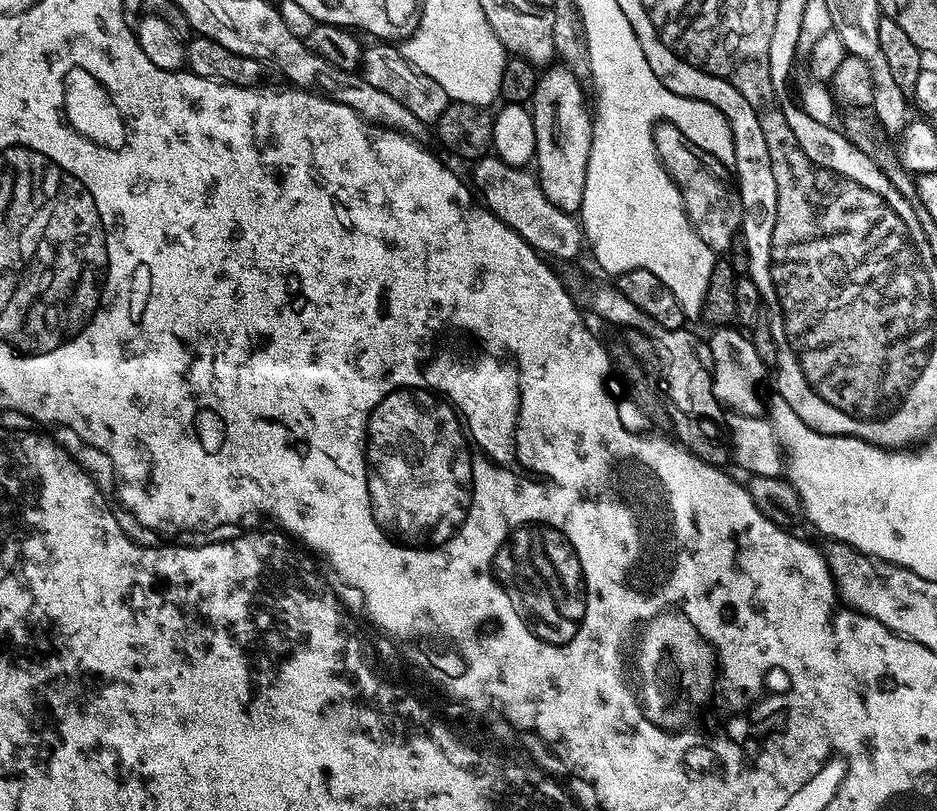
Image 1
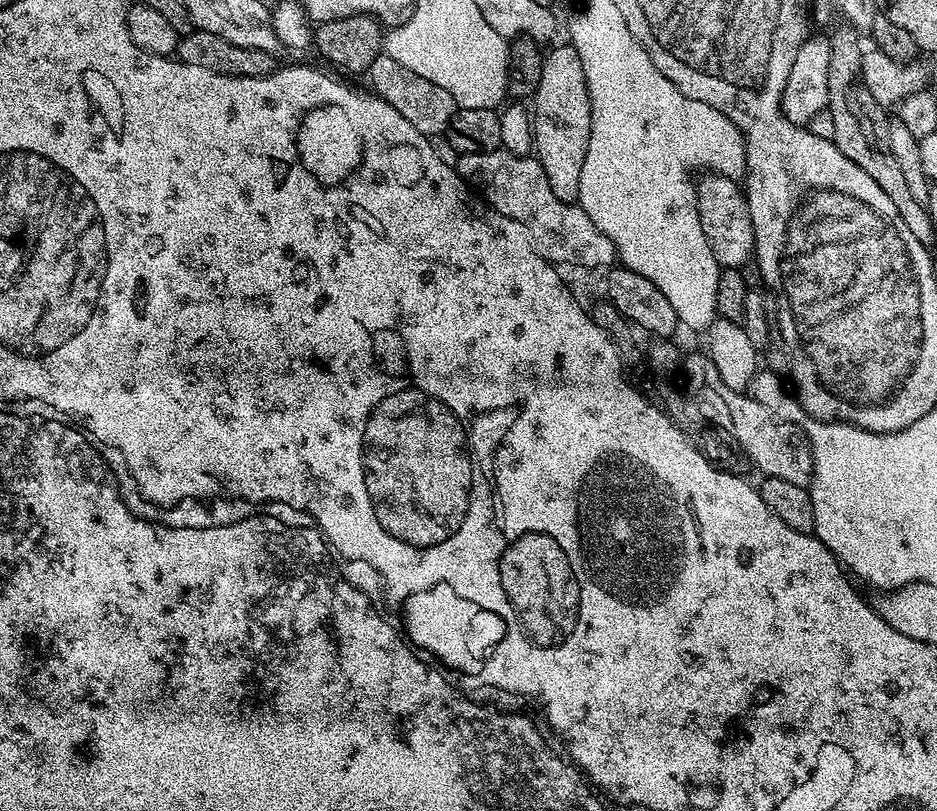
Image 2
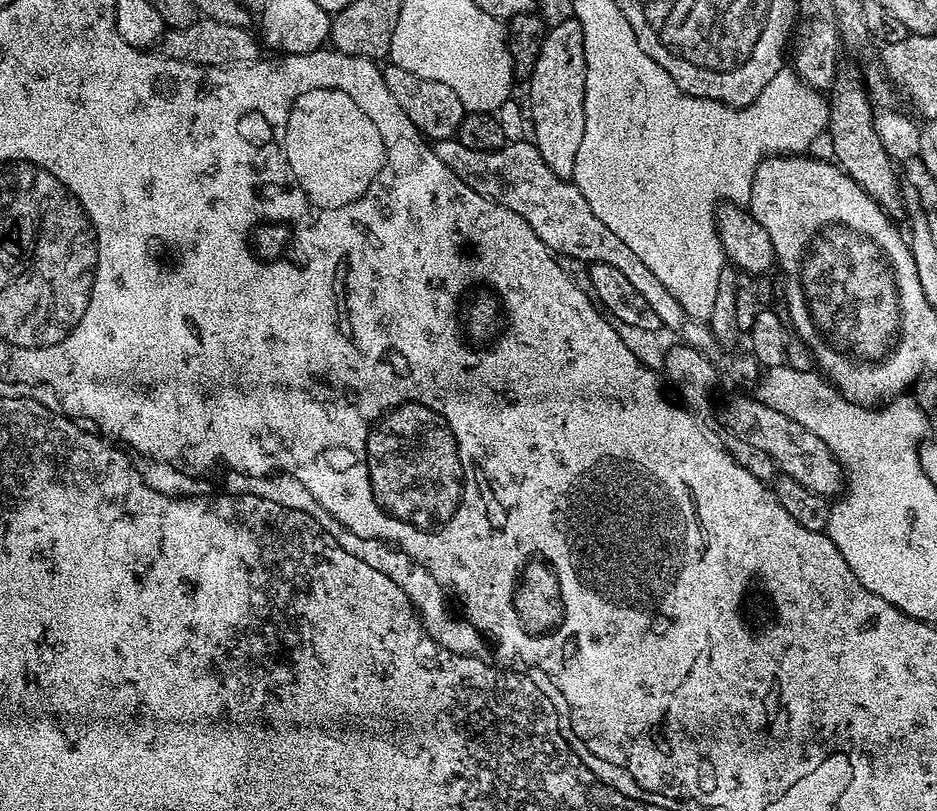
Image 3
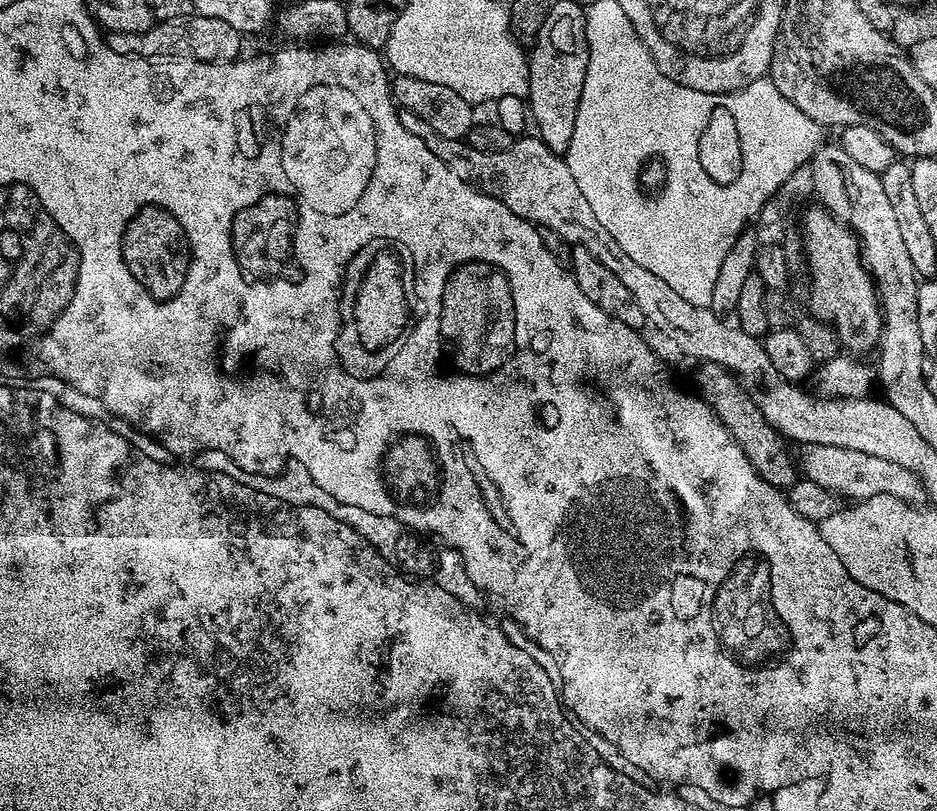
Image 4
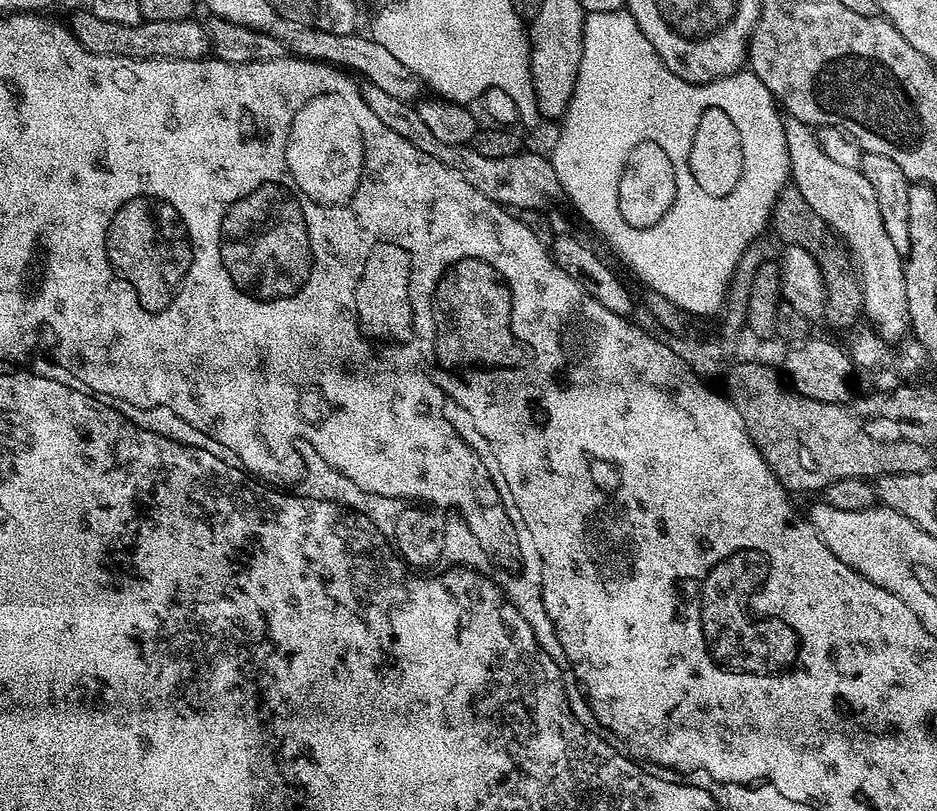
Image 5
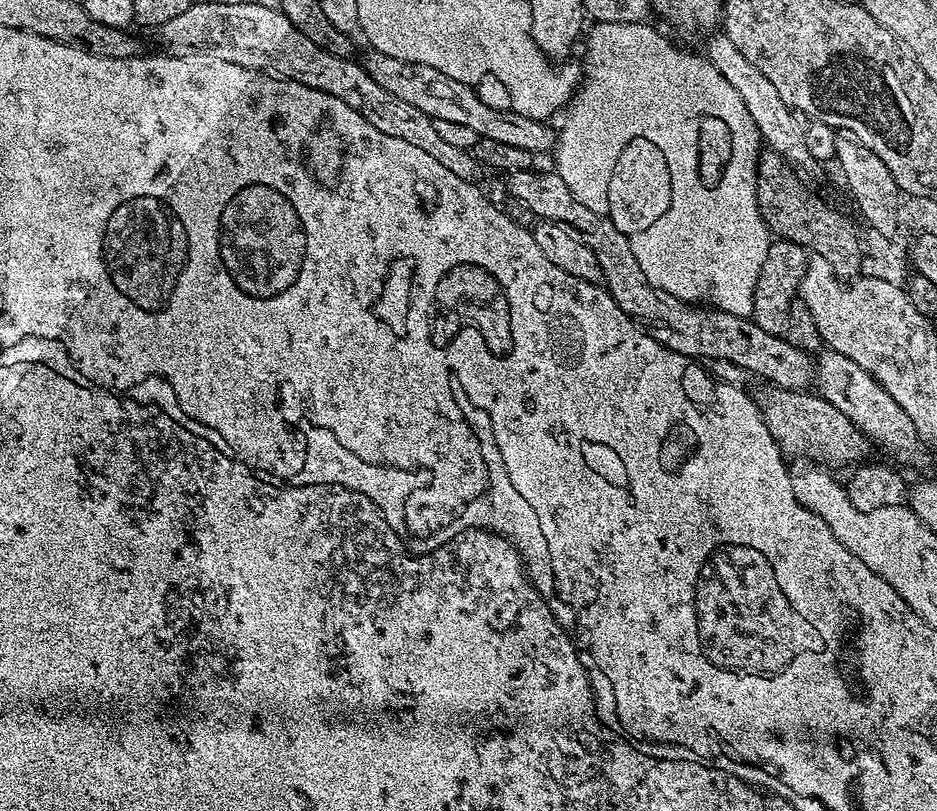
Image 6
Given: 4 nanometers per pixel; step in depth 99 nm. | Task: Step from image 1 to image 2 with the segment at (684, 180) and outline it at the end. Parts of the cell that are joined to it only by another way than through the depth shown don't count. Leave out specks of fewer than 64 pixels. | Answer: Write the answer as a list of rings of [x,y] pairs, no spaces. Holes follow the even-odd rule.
[[[704,174],[696,184],[694,195],[702,234],[706,234],[706,242],[710,242],[710,250],[720,263],[721,269],[743,269],[753,259],[756,250],[754,226],[750,222],[750,211],[743,187],[731,176]]]

